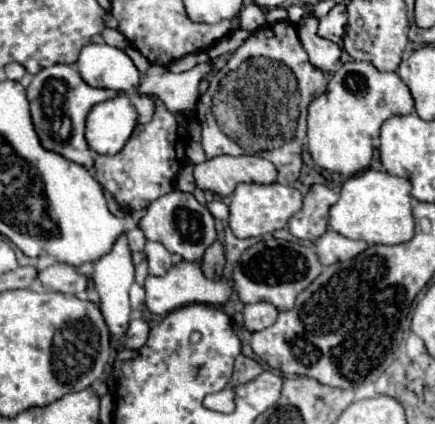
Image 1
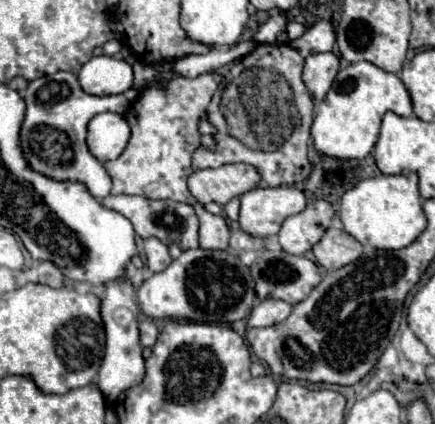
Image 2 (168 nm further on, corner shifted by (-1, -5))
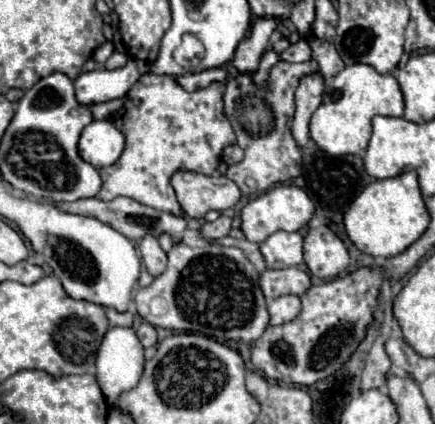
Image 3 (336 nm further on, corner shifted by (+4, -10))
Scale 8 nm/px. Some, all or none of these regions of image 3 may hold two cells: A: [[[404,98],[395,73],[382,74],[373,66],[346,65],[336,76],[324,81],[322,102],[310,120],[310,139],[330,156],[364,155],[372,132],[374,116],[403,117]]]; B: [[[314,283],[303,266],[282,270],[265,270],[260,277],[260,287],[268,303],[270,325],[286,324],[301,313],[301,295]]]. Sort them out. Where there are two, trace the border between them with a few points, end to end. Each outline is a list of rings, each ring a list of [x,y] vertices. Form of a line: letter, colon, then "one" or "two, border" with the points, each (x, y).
A: one
B: two, border (300, 297), (294, 293), (286, 293), (274, 297), (267, 302)

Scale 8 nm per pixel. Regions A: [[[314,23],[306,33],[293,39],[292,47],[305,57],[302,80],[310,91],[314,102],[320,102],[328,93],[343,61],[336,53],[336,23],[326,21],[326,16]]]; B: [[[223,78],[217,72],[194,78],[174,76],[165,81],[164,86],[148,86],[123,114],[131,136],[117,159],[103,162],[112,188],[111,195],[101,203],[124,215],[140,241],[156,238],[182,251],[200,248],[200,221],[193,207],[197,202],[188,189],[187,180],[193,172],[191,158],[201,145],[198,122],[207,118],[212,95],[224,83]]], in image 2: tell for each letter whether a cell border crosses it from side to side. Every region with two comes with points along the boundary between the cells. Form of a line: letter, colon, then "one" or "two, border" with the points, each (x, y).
A: two, border (334, 51), (311, 52), (305, 58)
B: two, border (111, 195), (136, 194), (152, 200), (169, 199), (188, 202), (192, 206)

